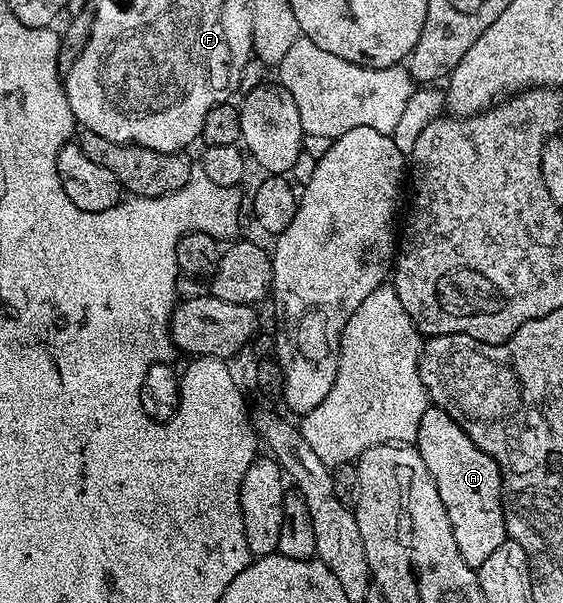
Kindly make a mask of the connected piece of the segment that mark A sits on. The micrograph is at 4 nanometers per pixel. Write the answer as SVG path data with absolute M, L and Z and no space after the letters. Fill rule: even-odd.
M428 405L425 416L421 416L421 428L417 428L417 436L414 440L421 460L425 460L425 468L429 468L429 476L437 484L437 496L441 496L441 504L445 504L445 512L449 516L449 524L453 528L453 540L457 540L457 548L461 552L461 560L473 568L485 564L485 559L501 544L508 541L505 528L505 516L503 515L503 474L499 466L488 454L481 452L473 440L449 416L438 406Z

